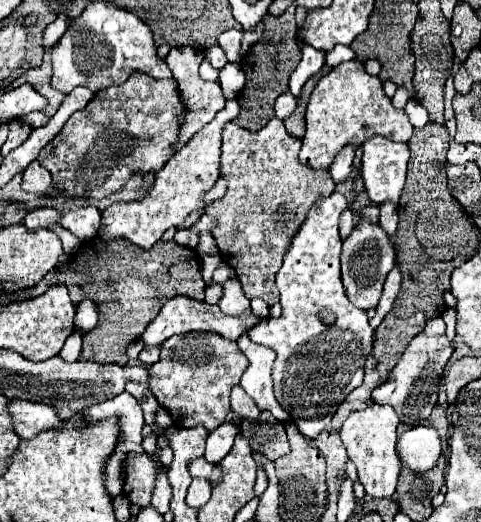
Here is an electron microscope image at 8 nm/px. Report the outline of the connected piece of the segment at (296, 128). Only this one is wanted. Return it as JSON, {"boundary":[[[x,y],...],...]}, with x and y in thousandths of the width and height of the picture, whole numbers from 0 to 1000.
{"boundary":[[[674,125],[661,140],[653,140],[636,159],[632,159],[632,167],[628,167],[628,178],[624,178],[624,186],[620,186],[620,205],[611,209],[611,216],[590,232],[590,243],[595,243],[595,251],[599,251],[599,259],[607,259],[607,262],[620,262],[620,266],[628,266],[632,262],[632,251],[636,251],[636,239],[632,239],[632,220],[636,220],[636,197],[640,197],[640,190],[644,190],[644,178],[649,178],[649,170],[657,167],[657,159],[678,144],[686,136],[686,128],[682,125]]]}

